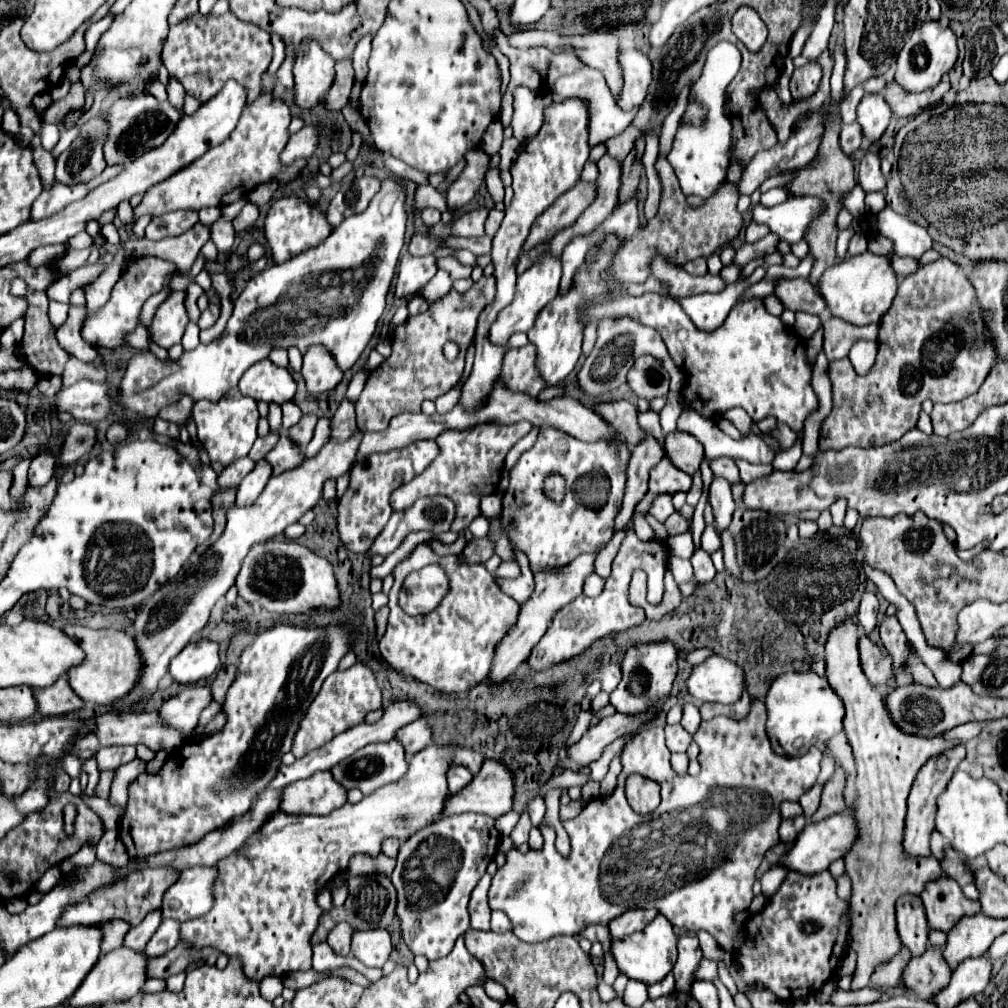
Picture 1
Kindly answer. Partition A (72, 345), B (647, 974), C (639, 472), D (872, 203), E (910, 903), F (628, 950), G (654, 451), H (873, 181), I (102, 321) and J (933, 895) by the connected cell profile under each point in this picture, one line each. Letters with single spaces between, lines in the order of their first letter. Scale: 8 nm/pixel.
A
B F
C G
D
E
H
I
J

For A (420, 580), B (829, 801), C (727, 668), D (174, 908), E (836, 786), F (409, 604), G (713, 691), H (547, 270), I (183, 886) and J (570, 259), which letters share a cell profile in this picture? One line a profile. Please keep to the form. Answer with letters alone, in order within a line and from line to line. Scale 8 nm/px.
A F
B E
C G
D I
H
J

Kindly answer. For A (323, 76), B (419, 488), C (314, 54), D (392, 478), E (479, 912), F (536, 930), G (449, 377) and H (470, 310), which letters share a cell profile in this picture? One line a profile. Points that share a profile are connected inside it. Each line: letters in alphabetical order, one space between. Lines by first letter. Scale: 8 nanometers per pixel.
A C
B
D
E
F
G H

